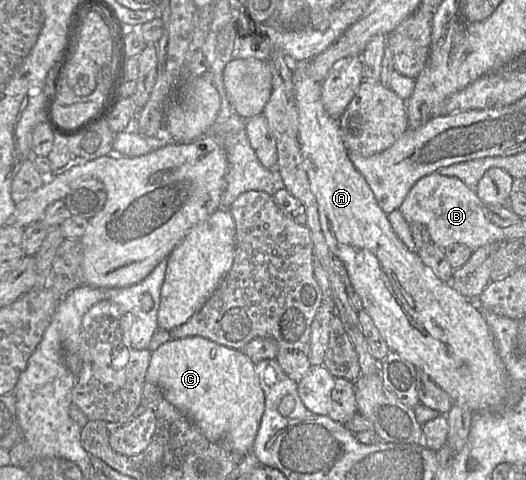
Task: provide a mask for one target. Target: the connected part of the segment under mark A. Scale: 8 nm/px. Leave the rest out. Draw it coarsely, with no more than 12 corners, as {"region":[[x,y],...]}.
{"region":[[292,63],[330,252],[391,352],[473,413],[509,378],[475,303],[399,239]]}

